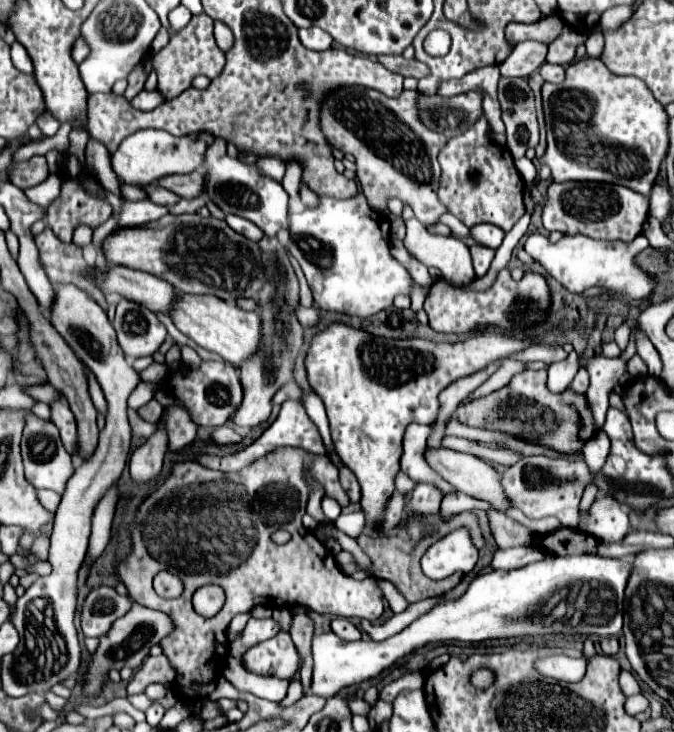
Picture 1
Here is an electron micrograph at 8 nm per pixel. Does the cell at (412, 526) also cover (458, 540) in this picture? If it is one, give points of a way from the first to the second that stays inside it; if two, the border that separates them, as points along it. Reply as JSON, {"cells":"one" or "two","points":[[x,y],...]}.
{"cells":"two","points":[[423,571],[420,564],[421,559],[437,541],[446,537],[455,529],[467,528],[469,532]]}

